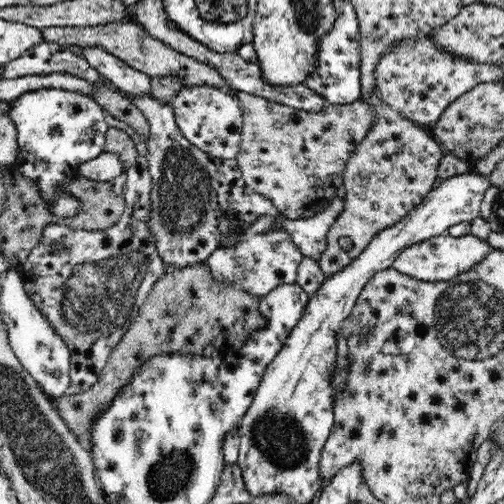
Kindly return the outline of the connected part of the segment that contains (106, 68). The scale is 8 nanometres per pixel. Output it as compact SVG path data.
M87 49L83 53L88 65L124 96L142 98L152 95L153 83L146 72L135 70L104 50Z

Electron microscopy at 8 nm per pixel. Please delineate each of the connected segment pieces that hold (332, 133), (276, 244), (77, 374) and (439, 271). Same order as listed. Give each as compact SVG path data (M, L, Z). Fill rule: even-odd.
M237 91L237 94L243 108L243 130L236 159L243 179L252 190L272 200L276 210L290 219L312 216L331 198L344 197L344 192L338 192L338 188L343 184L346 163L366 138L372 124L376 124L374 108L358 99L350 104L329 104L322 112L308 112L252 93Z
M272 225L265 231L250 234L234 248L219 247L208 260L204 260L204 263L212 269L213 278L228 279L229 282L244 287L246 291L264 297L274 288L296 283L297 268L303 256L290 236L292 233L286 231L284 227Z
M106 115L109 126L124 129L139 151L136 162L126 170L125 208L122 216L103 229L71 229L50 223L40 235L39 243L28 253L20 266L26 293L34 306L50 323L52 330L70 349L68 392L86 392L100 378L112 350L139 312L154 284L166 272L163 260L155 247L155 240L147 229L147 212L151 176L148 170L147 140L130 124ZM62 241L68 250L52 252L49 246Z
M474 233L459 237L442 234L405 248L393 260L391 267L411 276L411 278L426 283L440 283L441 281L452 280L452 278L464 274L464 272L470 272L472 268L476 268L476 264L486 260L486 256L493 249L488 243L488 239L482 239Z

